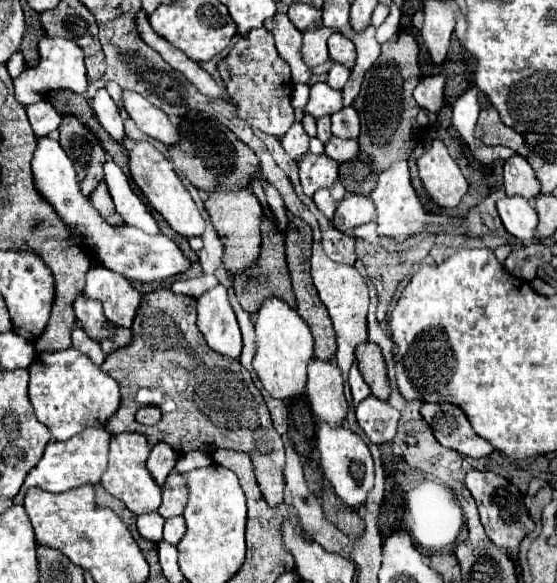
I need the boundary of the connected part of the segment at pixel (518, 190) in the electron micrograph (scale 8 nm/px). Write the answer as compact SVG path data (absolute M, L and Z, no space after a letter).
M523 156L509 158L503 166L503 174L503 190L507 196L523 196L525 200L535 200L541 194L541 182Z

